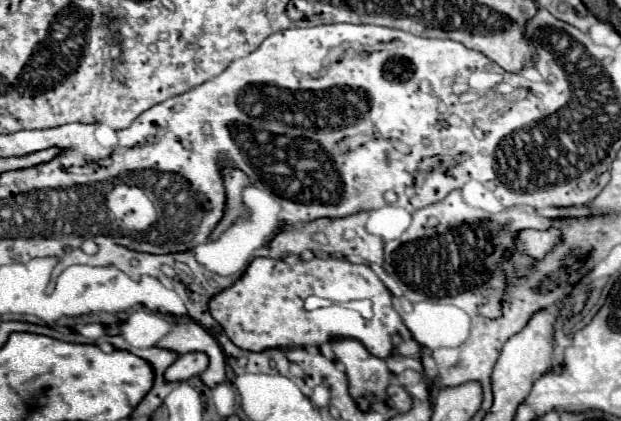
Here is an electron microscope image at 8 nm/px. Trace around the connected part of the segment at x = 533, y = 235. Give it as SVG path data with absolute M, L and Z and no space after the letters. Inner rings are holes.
M551 226L547 230L519 230L513 244L517 254L531 256L533 260L543 260L545 252L551 252L555 244L561 242L561 230Z

